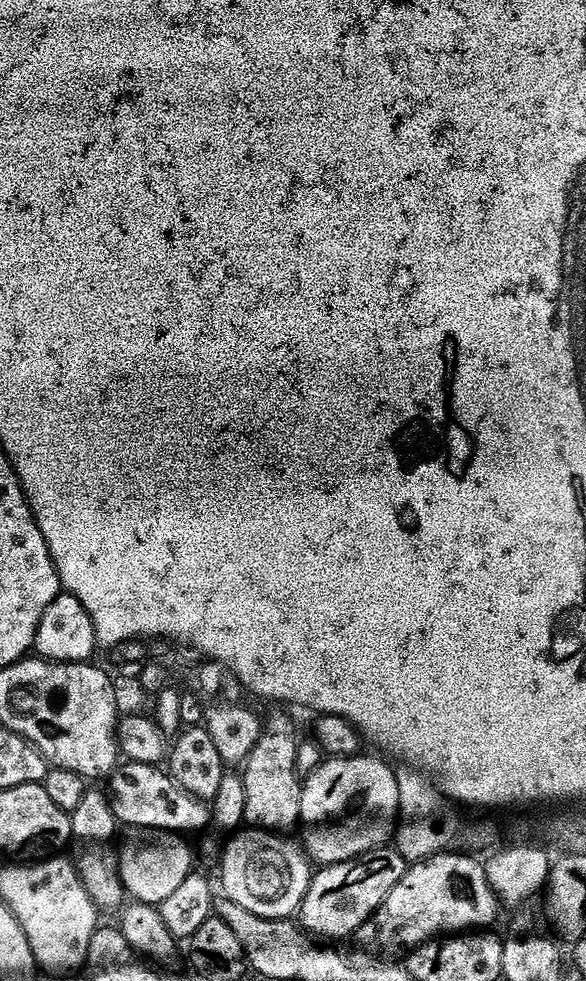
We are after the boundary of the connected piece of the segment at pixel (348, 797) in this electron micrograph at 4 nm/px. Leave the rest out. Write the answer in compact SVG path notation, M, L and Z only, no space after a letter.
M357 754L343 758L332 758L324 762L307 777L302 798L302 814L300 819L303 827L308 827L307 851L313 861L321 865L346 864L355 862L369 854L375 853L381 846L393 839L398 828L398 819L402 812L399 798L399 784L396 781L397 769L391 768L379 755L364 756Z

